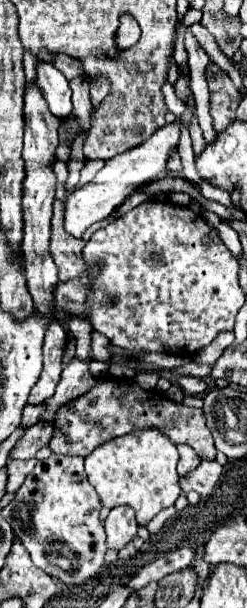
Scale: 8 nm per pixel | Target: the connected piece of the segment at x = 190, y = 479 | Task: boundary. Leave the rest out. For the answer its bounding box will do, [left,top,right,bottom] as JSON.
[180,460,222,496]

